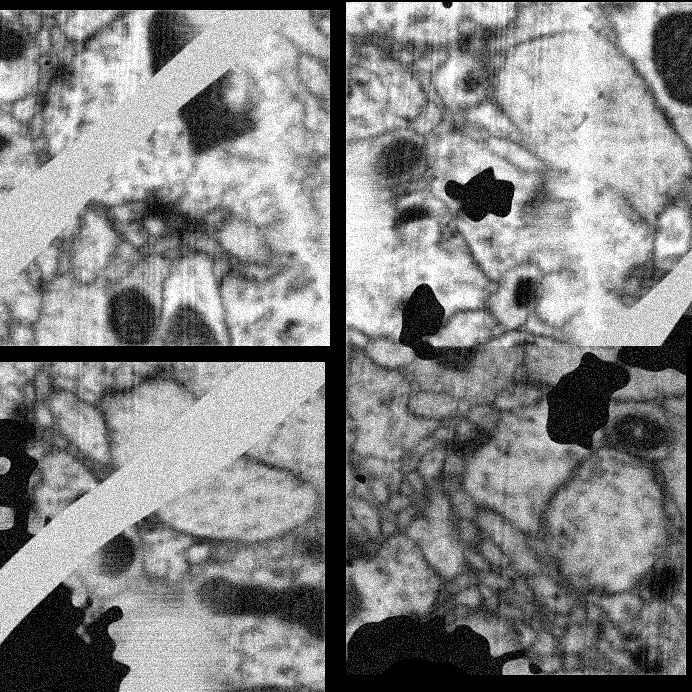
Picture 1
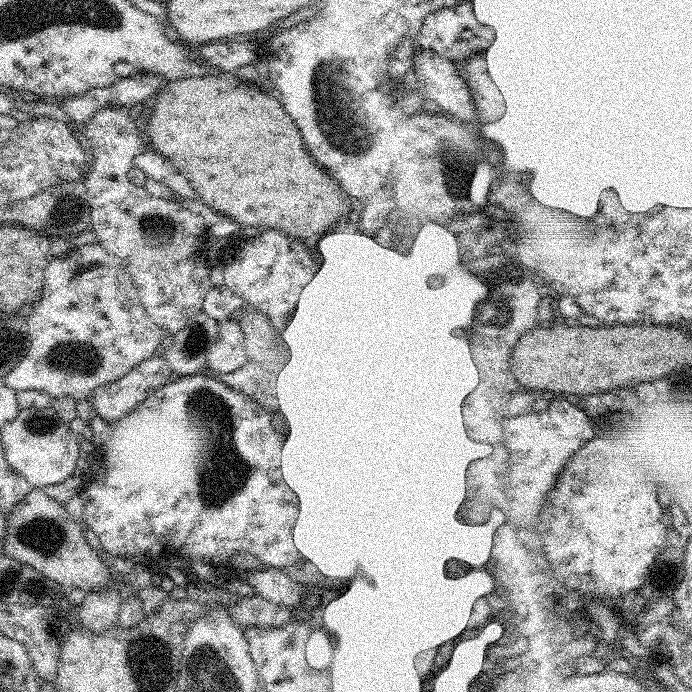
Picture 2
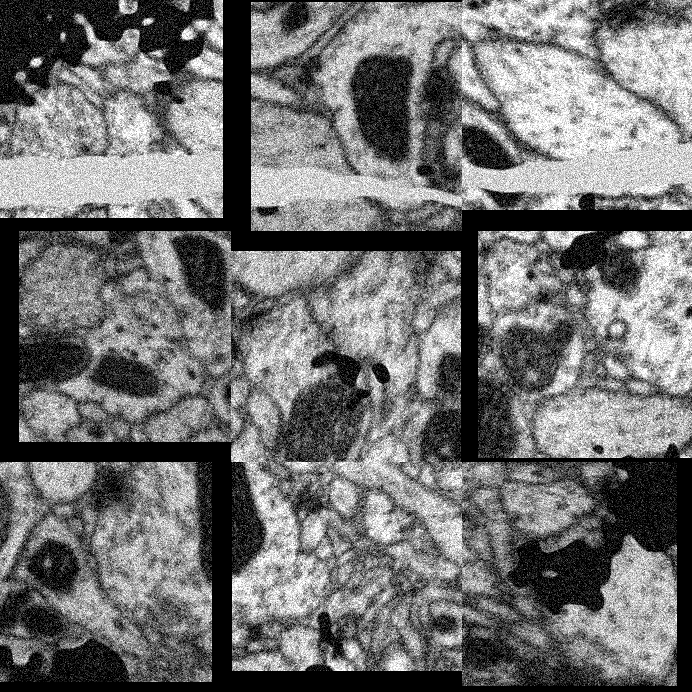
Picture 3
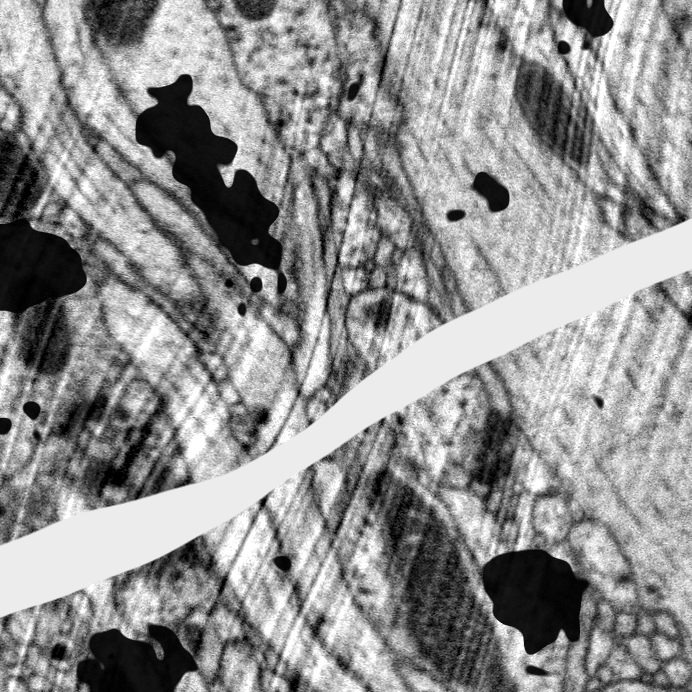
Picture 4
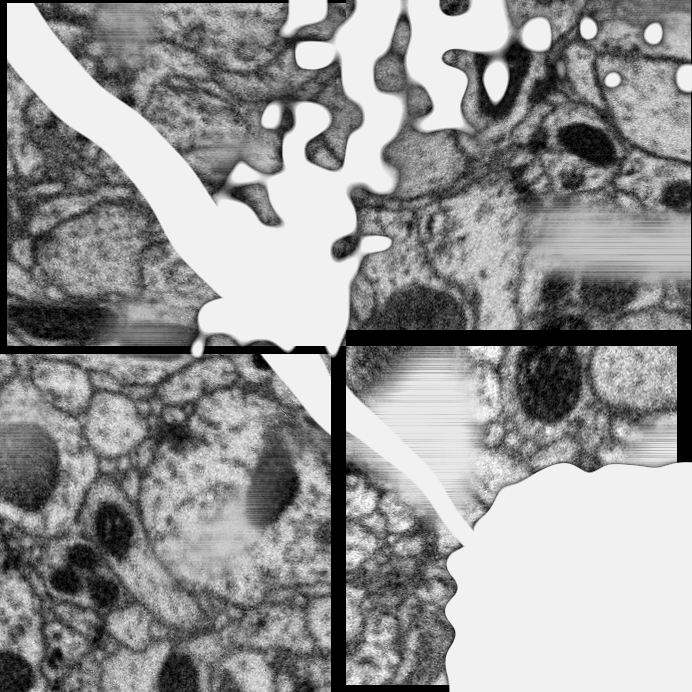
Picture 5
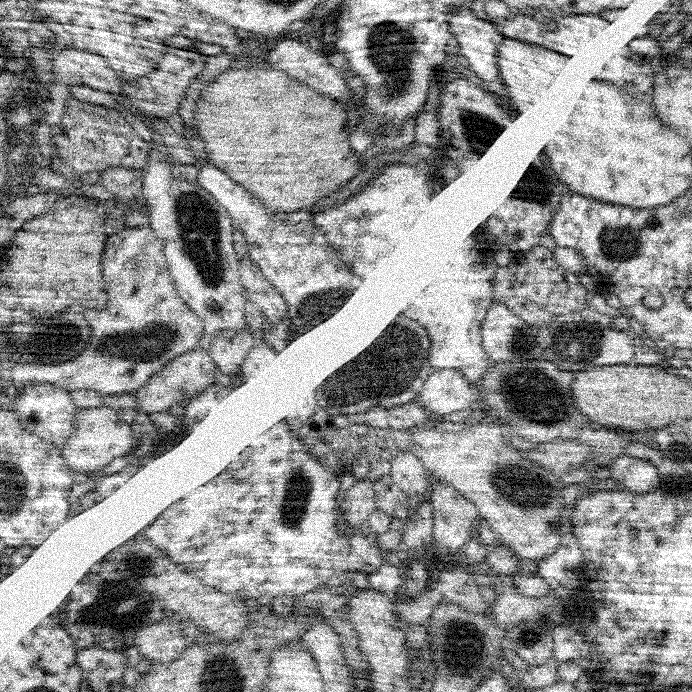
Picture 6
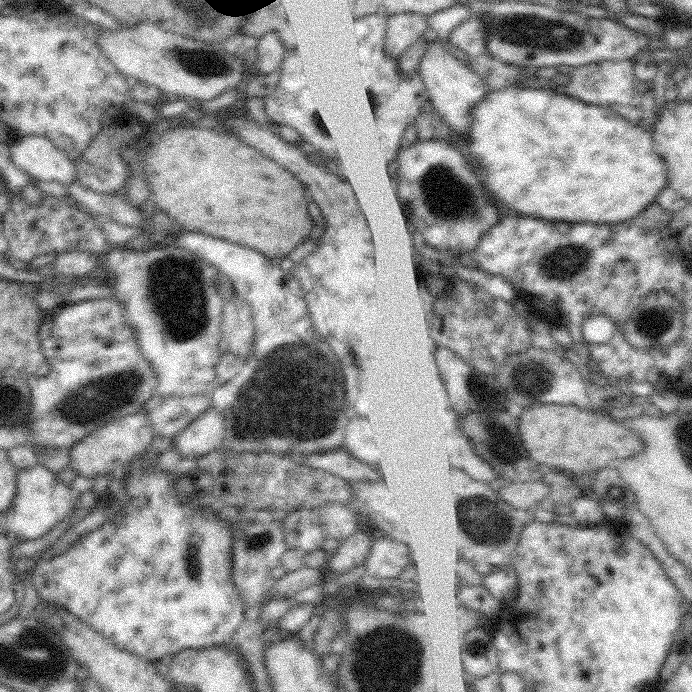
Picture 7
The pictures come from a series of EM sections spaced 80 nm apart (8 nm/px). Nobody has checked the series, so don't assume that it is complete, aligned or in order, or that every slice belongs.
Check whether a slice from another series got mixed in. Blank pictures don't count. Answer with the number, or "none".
4

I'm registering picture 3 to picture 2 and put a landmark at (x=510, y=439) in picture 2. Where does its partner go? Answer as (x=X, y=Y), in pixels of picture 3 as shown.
(x=503, y=501)

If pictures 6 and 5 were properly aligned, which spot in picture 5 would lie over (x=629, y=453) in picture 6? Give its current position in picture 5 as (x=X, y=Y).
(x=621, y=444)

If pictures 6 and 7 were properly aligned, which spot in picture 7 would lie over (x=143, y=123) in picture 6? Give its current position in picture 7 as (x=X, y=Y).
(x=92, y=200)

